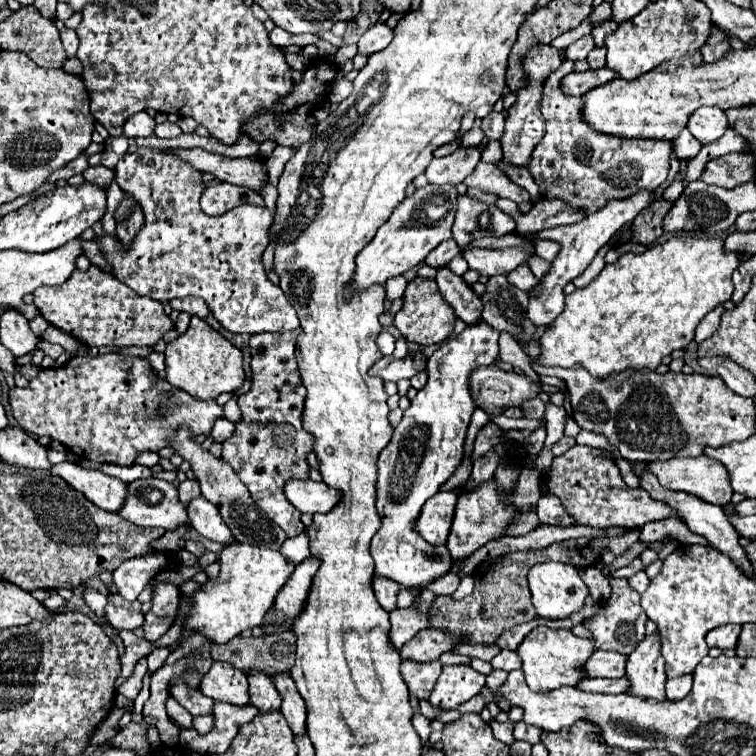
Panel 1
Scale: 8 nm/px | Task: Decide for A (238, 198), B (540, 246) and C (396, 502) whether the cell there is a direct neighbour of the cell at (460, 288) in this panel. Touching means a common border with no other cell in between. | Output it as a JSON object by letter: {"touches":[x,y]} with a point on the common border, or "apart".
{"A":"apart","B":"apart","C":{"touches":[474,324]}}

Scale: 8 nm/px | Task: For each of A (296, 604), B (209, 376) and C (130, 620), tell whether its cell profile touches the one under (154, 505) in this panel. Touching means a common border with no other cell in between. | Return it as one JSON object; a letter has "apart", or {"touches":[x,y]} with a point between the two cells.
{"A":"apart","B":"apart","C":"apart"}

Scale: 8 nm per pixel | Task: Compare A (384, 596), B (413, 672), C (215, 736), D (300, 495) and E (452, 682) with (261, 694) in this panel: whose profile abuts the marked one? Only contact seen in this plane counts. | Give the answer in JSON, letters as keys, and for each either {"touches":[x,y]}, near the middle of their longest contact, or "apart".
{"A":"apart","B":"apart","C":{"touches":[255,706]},"D":"apart","E":"apart"}

